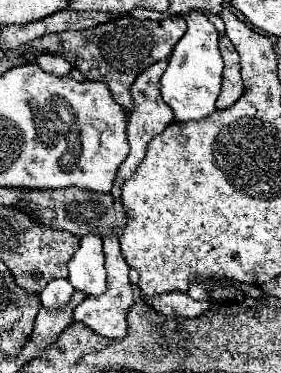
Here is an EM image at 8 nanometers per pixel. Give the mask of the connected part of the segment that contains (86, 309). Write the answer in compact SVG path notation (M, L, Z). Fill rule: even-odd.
M115 235L103 239L105 251L105 269L107 269L107 291L95 297L87 297L73 311L73 323L85 323L93 333L107 339L123 339L127 335L127 313L135 305L133 287L129 283L129 267L121 255L119 239Z

